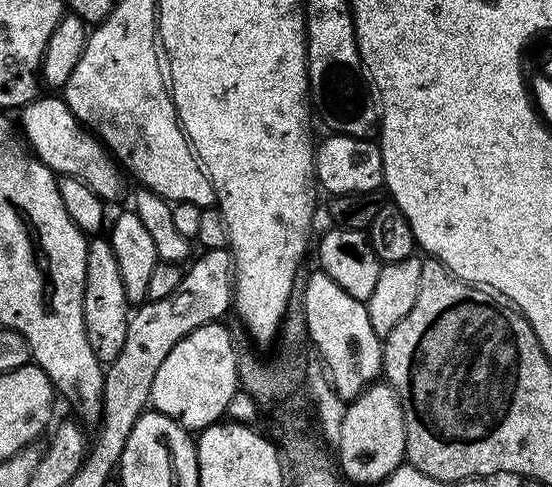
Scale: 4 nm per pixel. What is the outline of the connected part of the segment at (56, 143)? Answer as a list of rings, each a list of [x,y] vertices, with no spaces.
[[[53,96],[41,99],[37,98],[33,103],[26,104],[20,113],[21,124],[25,127],[23,136],[33,155],[42,164],[53,169],[54,173],[79,178],[100,200],[112,202],[119,199],[125,188],[126,177],[118,161],[92,131],[86,130],[81,121],[73,117],[64,99],[57,97],[56,100]]]

